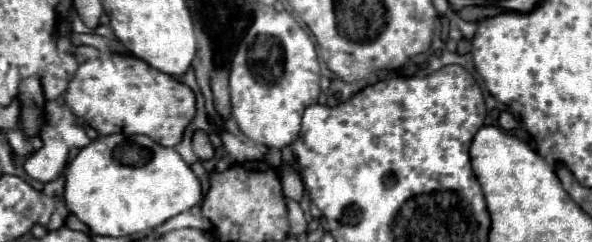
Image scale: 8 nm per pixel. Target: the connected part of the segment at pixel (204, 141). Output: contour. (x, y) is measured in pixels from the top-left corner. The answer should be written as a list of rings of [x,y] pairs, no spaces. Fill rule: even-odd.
[[[204,131],[194,133],[194,153],[198,155],[200,161],[210,161],[214,157],[214,153],[216,153]]]

